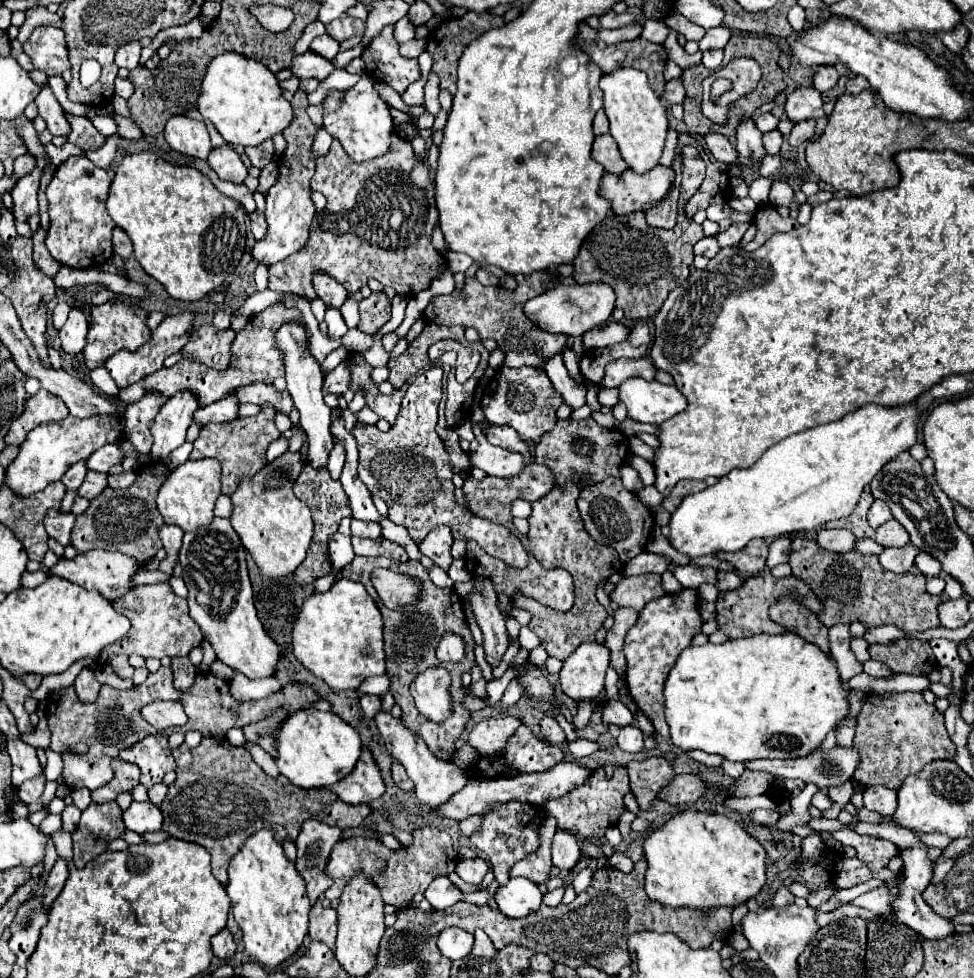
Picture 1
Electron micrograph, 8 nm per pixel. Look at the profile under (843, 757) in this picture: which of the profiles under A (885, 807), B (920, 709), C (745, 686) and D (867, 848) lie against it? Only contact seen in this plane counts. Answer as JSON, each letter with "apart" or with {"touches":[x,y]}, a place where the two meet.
{"A":"apart","B":{"touches":[857,763]},"C":{"touches":[782,758]},"D":"apart"}

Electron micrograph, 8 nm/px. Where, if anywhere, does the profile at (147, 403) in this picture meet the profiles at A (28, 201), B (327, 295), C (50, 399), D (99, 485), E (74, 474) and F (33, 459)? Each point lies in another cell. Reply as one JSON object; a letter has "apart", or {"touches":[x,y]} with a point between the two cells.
{"A":"apart","B":"apart","C":"apart","D":"apart","E":"apart","F":{"touches":[124,420]}}

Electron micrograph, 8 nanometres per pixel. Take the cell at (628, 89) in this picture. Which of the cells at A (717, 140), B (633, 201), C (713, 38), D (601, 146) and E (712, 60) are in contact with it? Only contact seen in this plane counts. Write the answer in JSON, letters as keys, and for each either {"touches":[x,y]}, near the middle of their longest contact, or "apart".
{"A":"apart","B":{"touches":[643,173]},"C":"apart","D":{"touches":[619,150]},"E":"apart"}

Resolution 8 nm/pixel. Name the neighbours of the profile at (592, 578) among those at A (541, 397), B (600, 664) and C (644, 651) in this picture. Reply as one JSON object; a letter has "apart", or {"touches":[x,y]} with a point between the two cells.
{"A":{"touches":[546,432]},"B":{"touches":[577,648]},"C":"apart"}

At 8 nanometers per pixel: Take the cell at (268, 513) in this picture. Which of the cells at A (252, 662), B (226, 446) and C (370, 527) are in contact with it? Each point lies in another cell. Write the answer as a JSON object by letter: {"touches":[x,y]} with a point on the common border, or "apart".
{"A":{"touches":[238,535]},"B":{"touches":[249,478]},"C":"apart"}

